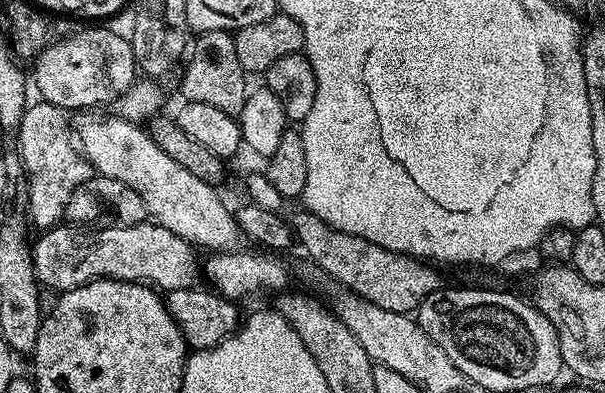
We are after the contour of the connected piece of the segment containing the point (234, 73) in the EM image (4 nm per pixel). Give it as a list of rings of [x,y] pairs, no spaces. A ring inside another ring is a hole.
[[[208,31],[197,34],[193,38],[185,65],[181,73],[183,72],[182,93],[186,101],[209,103],[211,107],[220,107],[220,111],[231,115],[241,113],[248,96],[248,77],[243,73],[240,61],[236,59],[236,43],[229,32]]]

